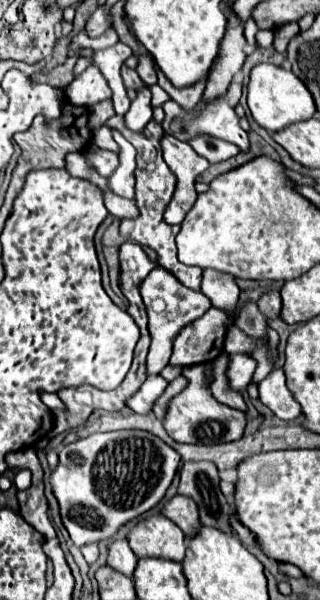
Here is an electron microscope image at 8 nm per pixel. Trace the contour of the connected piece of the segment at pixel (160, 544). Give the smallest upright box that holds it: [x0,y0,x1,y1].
[127,515,187,561]

